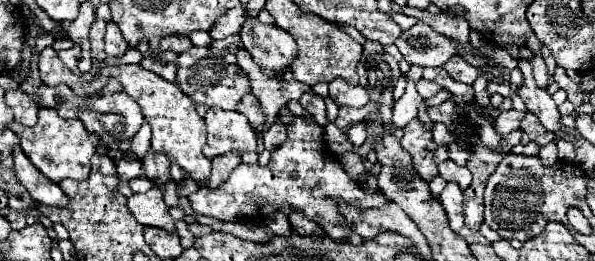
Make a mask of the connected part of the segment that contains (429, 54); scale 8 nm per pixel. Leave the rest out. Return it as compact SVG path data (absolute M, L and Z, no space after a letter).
M422 21L404 31L394 45L410 65L422 67L442 67L450 57L460 55L462 51L462 47L454 39L436 33Z

